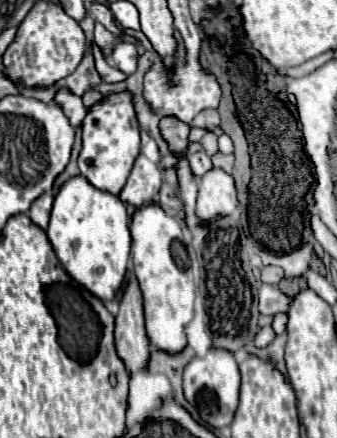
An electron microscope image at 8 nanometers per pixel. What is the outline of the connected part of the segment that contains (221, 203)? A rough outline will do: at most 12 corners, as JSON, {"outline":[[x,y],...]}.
{"outline":[[209,170],[199,180],[195,206],[199,224],[233,214],[233,178]]}

